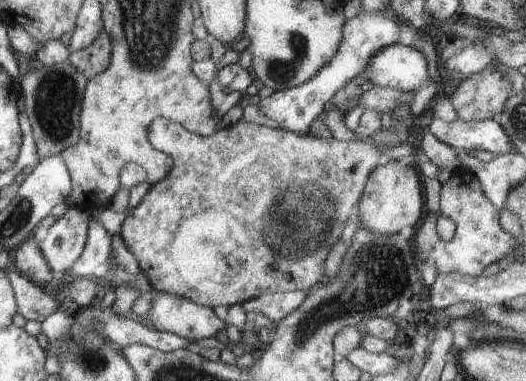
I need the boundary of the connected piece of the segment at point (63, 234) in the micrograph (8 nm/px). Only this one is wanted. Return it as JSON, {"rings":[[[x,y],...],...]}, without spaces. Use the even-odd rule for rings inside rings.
{"rings":[[[70,207],[66,214],[40,234],[37,244],[54,274],[66,274],[82,255],[90,219],[91,213]]]}

